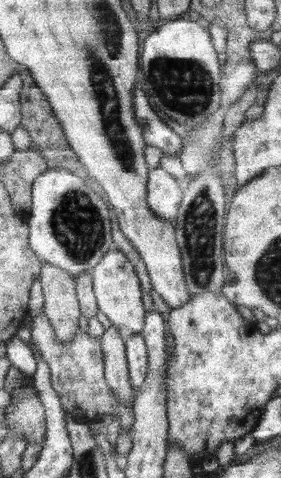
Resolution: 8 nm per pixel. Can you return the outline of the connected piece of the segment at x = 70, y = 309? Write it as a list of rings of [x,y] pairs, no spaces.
[[[51,263],[42,265],[40,282],[44,297],[44,313],[54,326],[62,343],[70,343],[79,330],[80,307],[76,280],[63,268]]]

